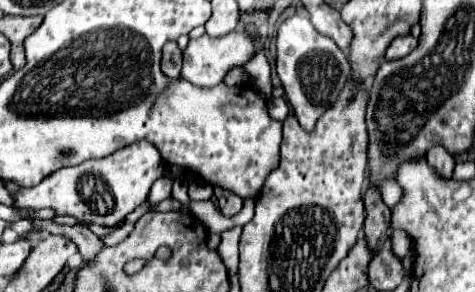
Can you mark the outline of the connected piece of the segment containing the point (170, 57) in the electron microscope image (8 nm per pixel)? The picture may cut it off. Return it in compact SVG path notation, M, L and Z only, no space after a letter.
M171 41L163 47L163 59L161 59L161 71L169 77L169 79L177 79L179 71L181 71L181 59L183 53L179 51L177 43Z

